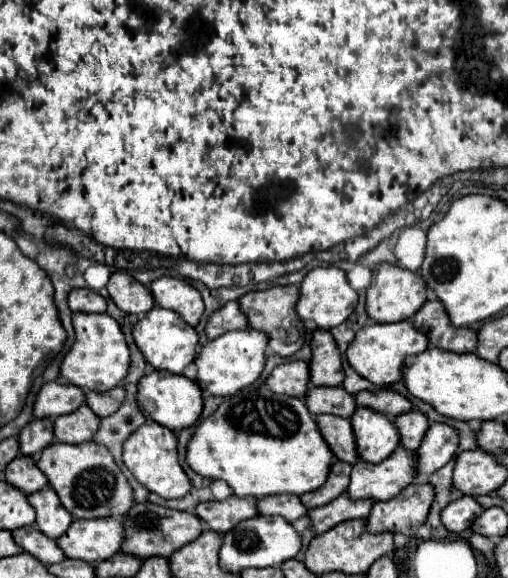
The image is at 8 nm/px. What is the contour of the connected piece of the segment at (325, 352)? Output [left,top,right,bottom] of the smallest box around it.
[310,329,344,387]

